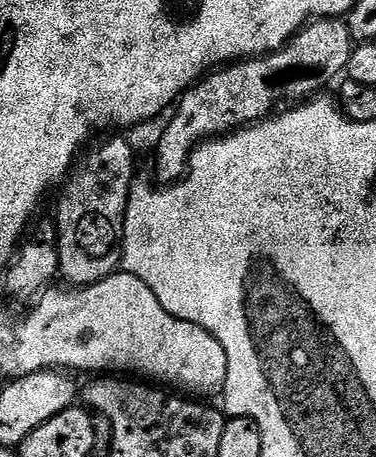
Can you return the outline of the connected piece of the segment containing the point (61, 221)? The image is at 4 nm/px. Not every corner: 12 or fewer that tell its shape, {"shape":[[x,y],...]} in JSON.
{"shape":[[114,133],[61,184],[58,274],[91,287],[119,270],[136,182]]}

